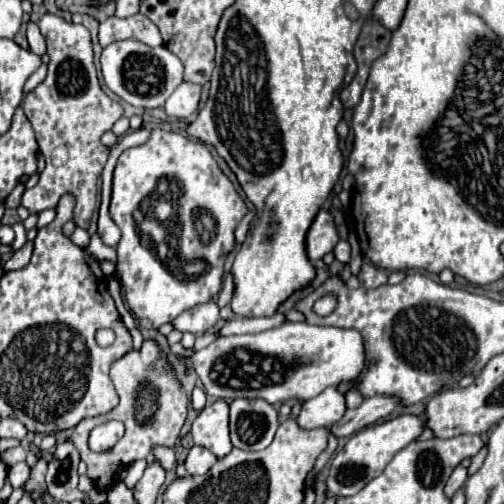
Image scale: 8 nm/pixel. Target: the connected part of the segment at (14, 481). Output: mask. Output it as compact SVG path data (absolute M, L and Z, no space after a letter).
M19 462L19 464L11 466L9 468L9 484L13 488L21 488L27 482L27 478L29 478L29 470L31 468L29 468L27 462Z

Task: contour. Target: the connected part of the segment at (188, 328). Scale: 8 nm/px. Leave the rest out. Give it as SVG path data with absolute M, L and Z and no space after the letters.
M211 300L201 306L193 306L193 310L185 310L185 314L179 314L173 320L173 328L197 336L217 326L217 322L219 322L219 306Z

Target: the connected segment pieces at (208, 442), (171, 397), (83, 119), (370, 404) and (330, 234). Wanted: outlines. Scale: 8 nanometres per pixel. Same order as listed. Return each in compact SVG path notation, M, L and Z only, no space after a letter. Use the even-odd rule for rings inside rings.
M223 400L205 406L193 422L191 436L197 446L211 450L217 458L223 458L231 452L229 440L229 406Z
M145 340L141 350L131 350L127 356L113 362L111 380L117 388L121 402L109 414L81 420L69 436L69 440L81 452L81 460L87 462L87 476L95 482L99 490L105 490L105 492L109 490L109 486L113 486L113 482L117 480L117 474L123 468L127 468L135 460L147 458L153 446L173 448L177 444L179 430L187 416L187 394L175 380L175 374L171 372L171 366L161 354L159 346L151 340ZM107 420L121 420L125 424L125 436L109 452L95 454L87 446L89 432L93 426L107 422Z
M47 12L39 20L39 28L47 42L47 54L51 56L49 74L43 84L25 96L23 110L35 130L47 166L39 174L37 186L25 190L23 206L31 214L39 214L55 208L55 202L65 192L71 192L77 198L73 220L79 228L87 228L97 202L98 178L109 156L109 148L101 144L101 136L123 116L123 106L111 100L99 86L89 30L83 24L73 24L63 16Z
M373 396L373 398L367 398L363 400L363 404L355 410L347 410L345 416L331 424L331 434L337 436L337 438L343 438L343 436L351 436L355 434L357 430L363 430L371 424L375 424L377 420L393 414L393 410L399 406L399 400L397 398L389 398L389 396Z
M319 210L307 230L307 238L305 238L307 258L311 262L321 260L325 254L329 254L335 248L337 242L339 242L339 236L333 224L333 216L325 210Z

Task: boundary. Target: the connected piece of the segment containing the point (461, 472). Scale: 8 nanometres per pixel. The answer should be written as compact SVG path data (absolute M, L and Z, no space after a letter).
M459 464L459 466L453 470L453 474L451 474L451 478L447 480L447 484L445 484L445 494L447 494L447 496L453 496L453 494L465 484L465 480L467 480L467 470Z

